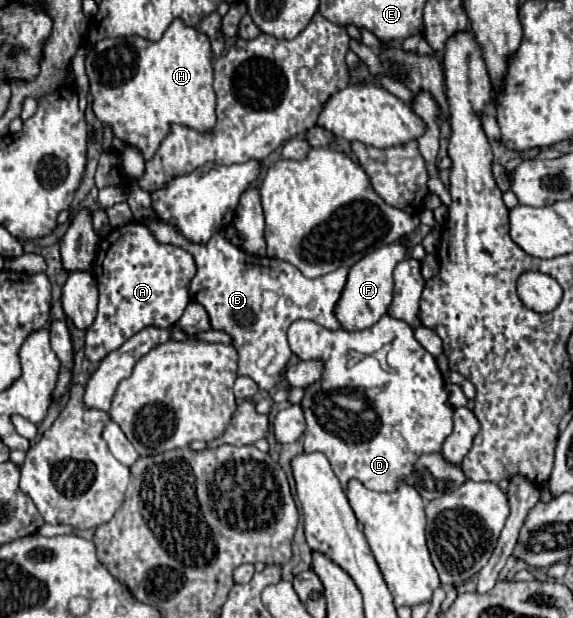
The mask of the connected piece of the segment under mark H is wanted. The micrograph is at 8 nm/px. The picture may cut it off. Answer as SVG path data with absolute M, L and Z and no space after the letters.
M175 19L169 29L165 31L165 35L159 39L159 41L147 41L143 37L107 37L103 41L99 41L85 57L85 71L87 71L87 77L89 77L89 93L93 95L93 111L97 115L97 119L101 123L107 123L113 131L113 135L117 139L121 139L123 143L135 147L137 151L143 153L143 159L145 161L151 161L161 145L161 141L169 135L169 129L171 129L171 123L179 123L183 127L189 127L189 129L195 129L197 133L209 133L213 127L215 127L215 121L217 121L217 113L215 113L215 107L217 107L217 97L215 97L215 91L213 91L213 67L211 67L211 45L207 41L207 35L199 33L197 29L193 27L187 27L183 25L179 19Z

